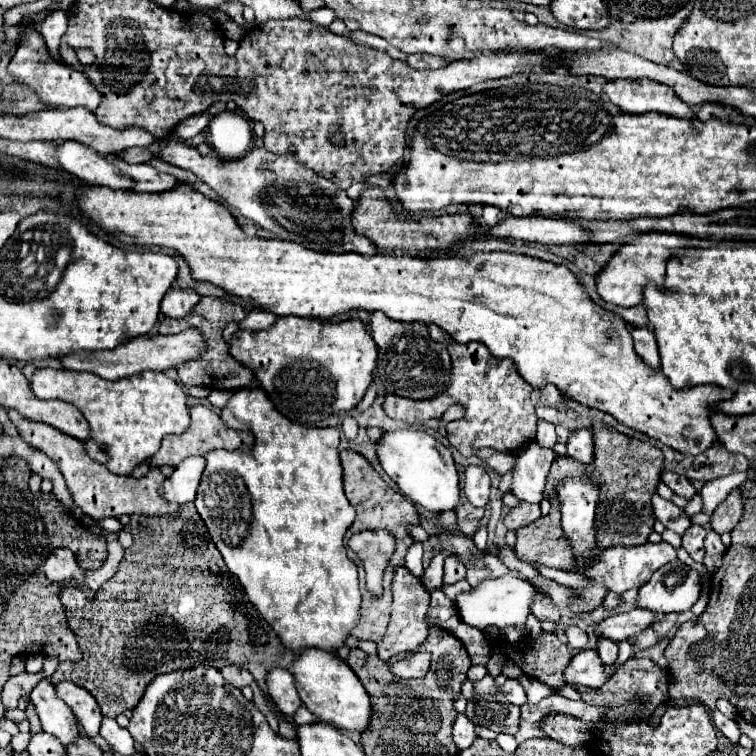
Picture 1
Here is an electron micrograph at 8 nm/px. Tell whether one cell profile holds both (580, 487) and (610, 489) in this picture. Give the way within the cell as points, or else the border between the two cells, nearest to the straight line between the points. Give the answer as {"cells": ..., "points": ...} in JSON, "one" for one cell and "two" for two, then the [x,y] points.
{"cells":"two","points":[[596,478],[600,484],[600,496],[596,507],[595,520],[598,545],[605,549],[613,546],[640,546],[647,543]]}

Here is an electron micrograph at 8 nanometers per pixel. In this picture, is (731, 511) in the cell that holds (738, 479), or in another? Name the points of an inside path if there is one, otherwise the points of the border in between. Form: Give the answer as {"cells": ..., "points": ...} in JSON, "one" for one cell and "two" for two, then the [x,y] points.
{"cells":"two","points":[[711,516],[712,513],[717,509],[717,506],[719,506],[719,504],[722,504],[729,497],[729,494],[731,494],[733,490],[738,489]]}

